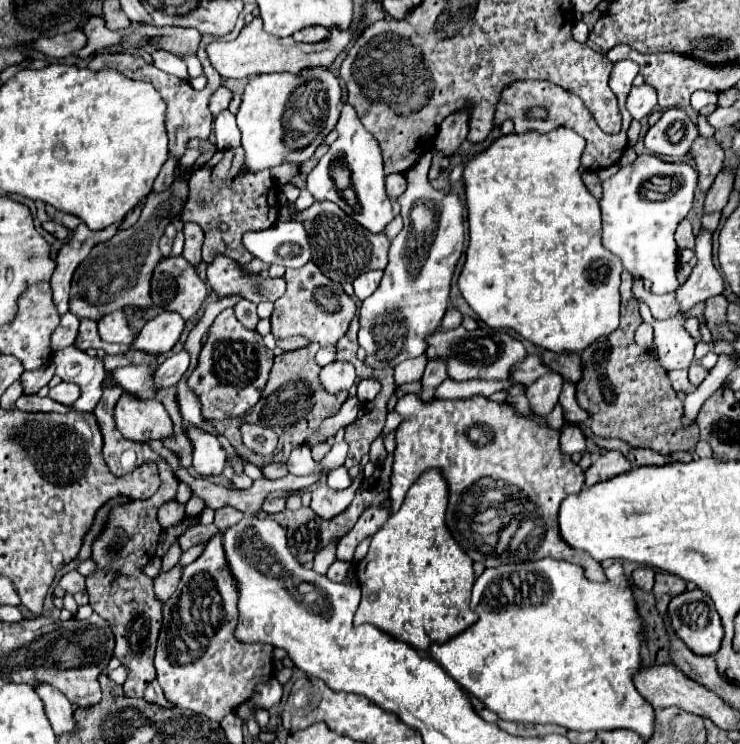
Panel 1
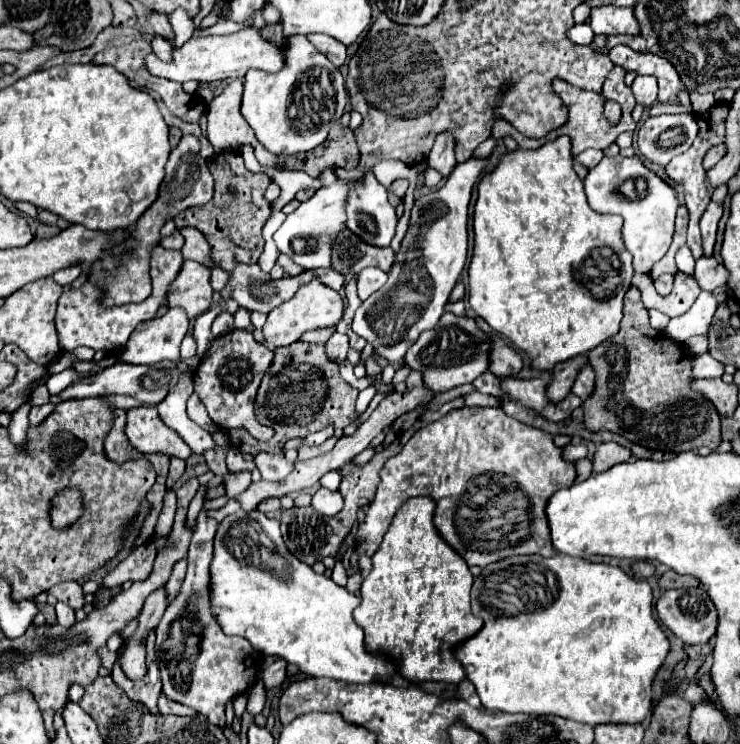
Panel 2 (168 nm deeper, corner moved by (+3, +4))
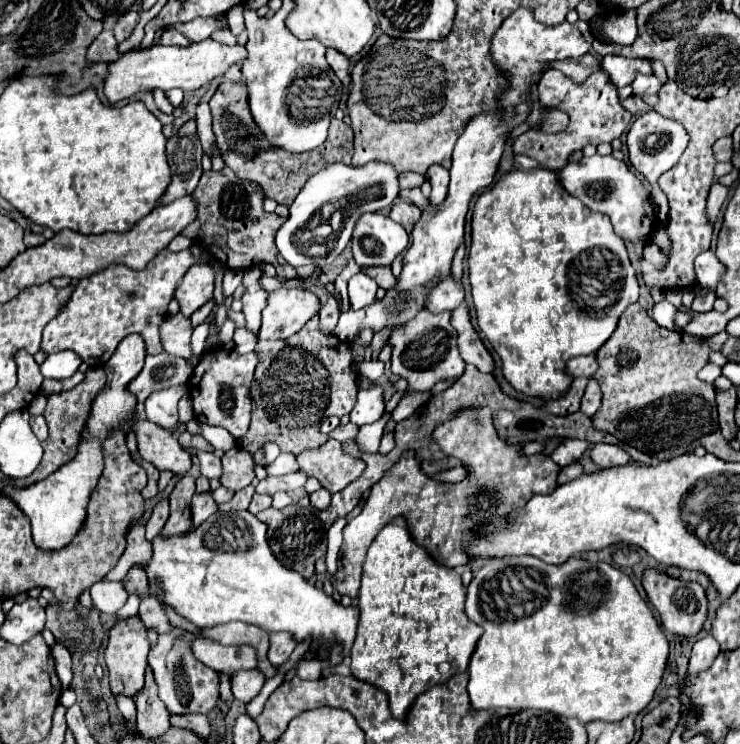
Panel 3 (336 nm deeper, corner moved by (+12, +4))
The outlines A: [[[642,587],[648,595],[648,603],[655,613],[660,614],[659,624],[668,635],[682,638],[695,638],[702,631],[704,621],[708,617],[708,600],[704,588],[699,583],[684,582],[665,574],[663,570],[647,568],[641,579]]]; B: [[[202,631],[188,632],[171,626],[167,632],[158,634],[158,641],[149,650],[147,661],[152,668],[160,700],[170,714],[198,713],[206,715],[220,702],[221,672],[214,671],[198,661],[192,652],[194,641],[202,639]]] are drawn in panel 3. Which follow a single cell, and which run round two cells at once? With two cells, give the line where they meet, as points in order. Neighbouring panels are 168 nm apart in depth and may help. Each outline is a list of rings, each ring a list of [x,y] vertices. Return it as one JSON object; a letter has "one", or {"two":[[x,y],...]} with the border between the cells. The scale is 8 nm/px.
{"A":"one","B":"one"}

